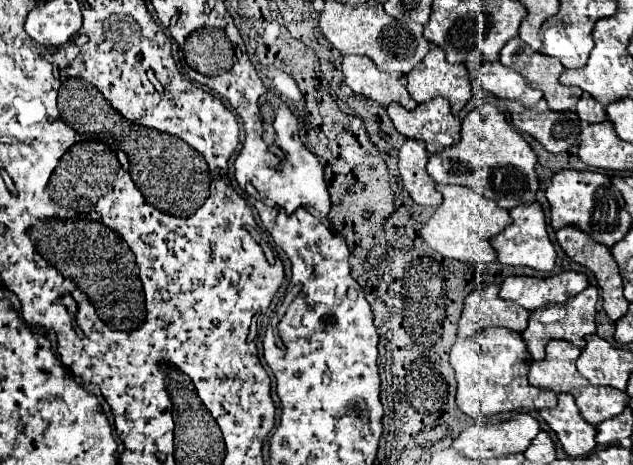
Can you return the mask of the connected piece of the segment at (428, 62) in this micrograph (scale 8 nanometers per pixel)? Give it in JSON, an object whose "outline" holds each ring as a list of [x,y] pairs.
{"outline":[[[435,46],[423,62],[407,74],[407,92],[419,104],[443,96],[449,100],[451,112],[457,116],[471,98],[471,80],[463,64],[449,64],[443,50]]]}

